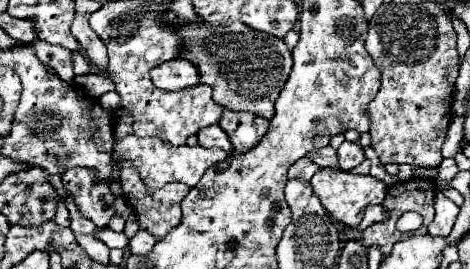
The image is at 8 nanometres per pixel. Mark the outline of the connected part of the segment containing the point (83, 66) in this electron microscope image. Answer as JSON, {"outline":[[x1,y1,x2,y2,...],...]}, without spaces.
{"outline":[[78,51,72,53,73,71,75,75,90,73,91,66]]}

